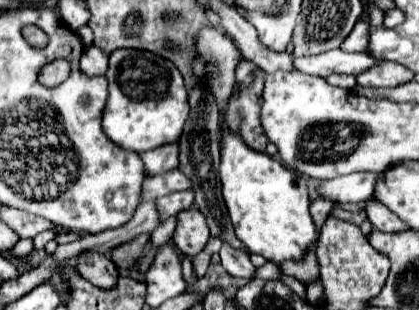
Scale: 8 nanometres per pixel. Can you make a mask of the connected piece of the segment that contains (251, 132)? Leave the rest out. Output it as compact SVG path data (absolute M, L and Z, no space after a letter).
M241 57L237 69L235 69L235 81L237 81L237 87L233 91L233 95L229 97L229 103L227 103L227 109L223 113L223 119L225 119L225 127L229 129L229 133L235 133L235 135L241 135L243 141L259 151L259 153L265 153L265 145L267 145L267 137L265 137L265 131L263 131L263 125L259 121L259 115L261 115L261 107L263 107L263 87L265 87L265 73L263 69L259 69L253 61L247 61L245 57Z

